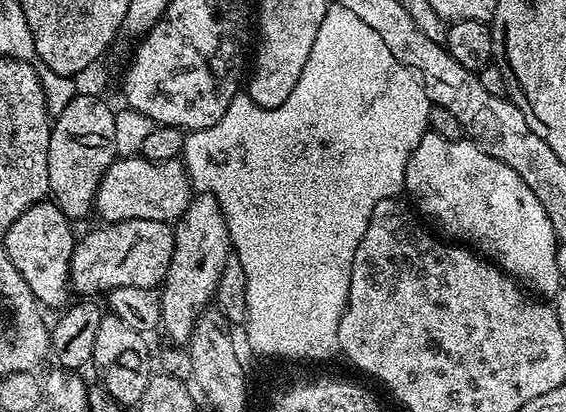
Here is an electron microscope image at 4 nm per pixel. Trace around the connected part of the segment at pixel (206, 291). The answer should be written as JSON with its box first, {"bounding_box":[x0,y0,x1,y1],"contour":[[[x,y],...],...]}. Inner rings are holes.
{"bounding_box":[159,194,233,345],"contour":[[[196,194],[191,204],[185,209],[182,219],[174,228],[175,249],[172,261],[161,283],[159,304],[161,305],[160,326],[175,345],[187,345],[191,342],[191,334],[199,319],[200,311],[214,300],[215,290],[221,277],[221,269],[225,269],[225,261],[232,258],[233,248],[229,225],[225,221],[225,213],[214,195]]]}

